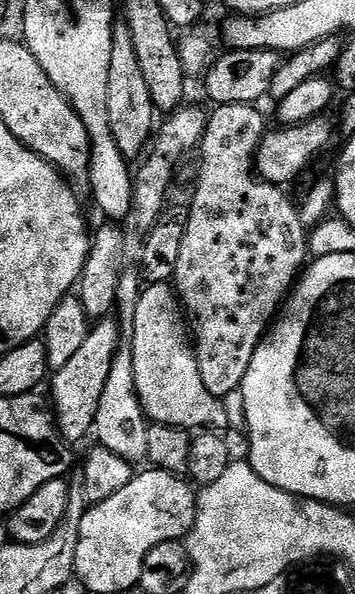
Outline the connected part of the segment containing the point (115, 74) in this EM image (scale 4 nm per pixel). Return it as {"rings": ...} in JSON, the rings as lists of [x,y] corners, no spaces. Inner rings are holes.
{"rings":[[[126,22],[116,23],[113,30],[113,54],[109,54],[109,126],[113,126],[113,138],[117,138],[117,146],[121,146],[121,154],[125,154],[129,162],[138,161],[148,151],[157,128],[155,116],[157,109],[153,94],[149,94],[145,74],[138,62],[133,34],[129,32]]]}

